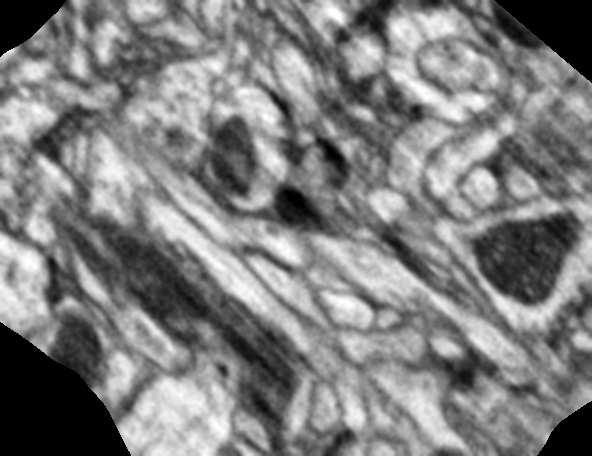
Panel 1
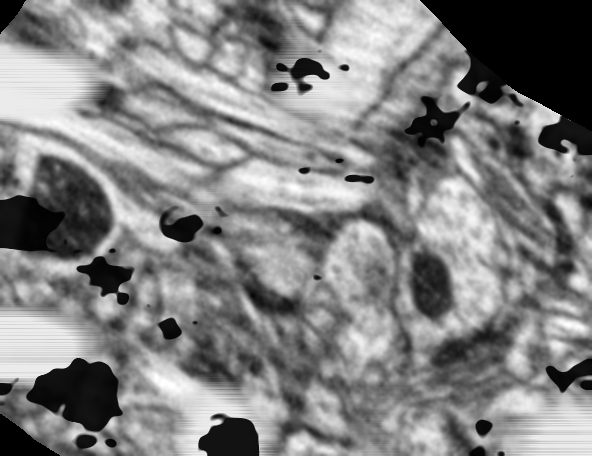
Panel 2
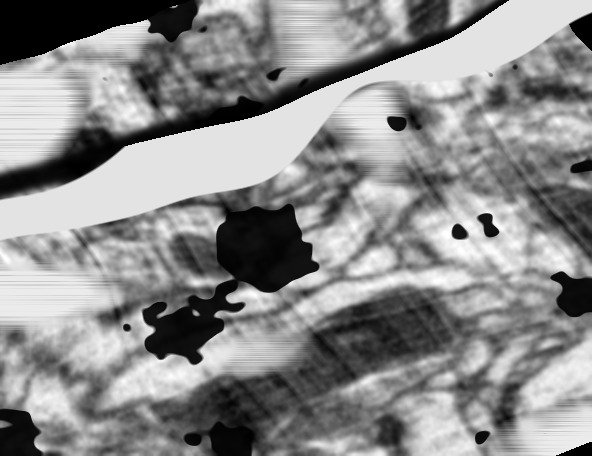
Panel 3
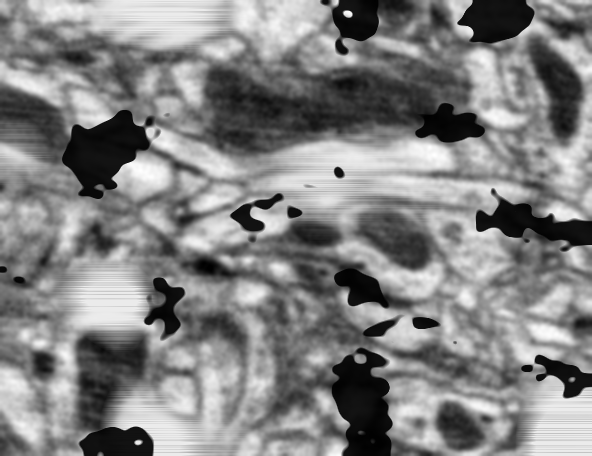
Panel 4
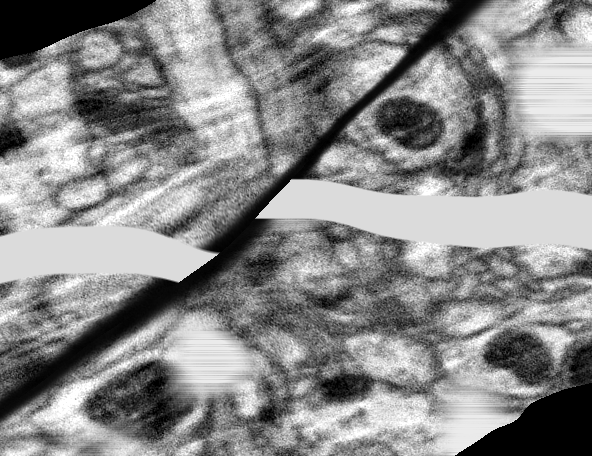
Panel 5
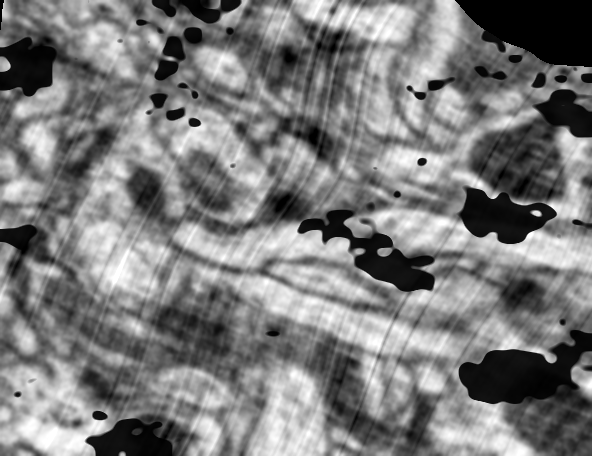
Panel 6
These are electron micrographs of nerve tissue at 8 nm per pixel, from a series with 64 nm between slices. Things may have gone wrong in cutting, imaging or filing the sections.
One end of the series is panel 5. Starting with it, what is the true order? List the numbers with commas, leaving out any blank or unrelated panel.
5, 2, 6, 1, 4, 3

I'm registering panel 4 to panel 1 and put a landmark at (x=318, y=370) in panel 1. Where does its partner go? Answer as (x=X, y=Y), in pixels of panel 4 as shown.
(x=197, y=141)

